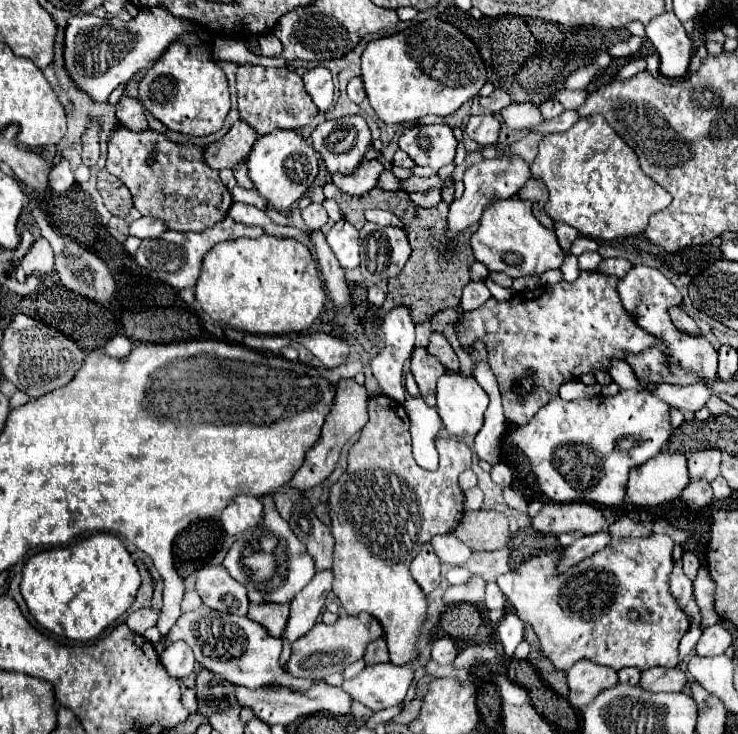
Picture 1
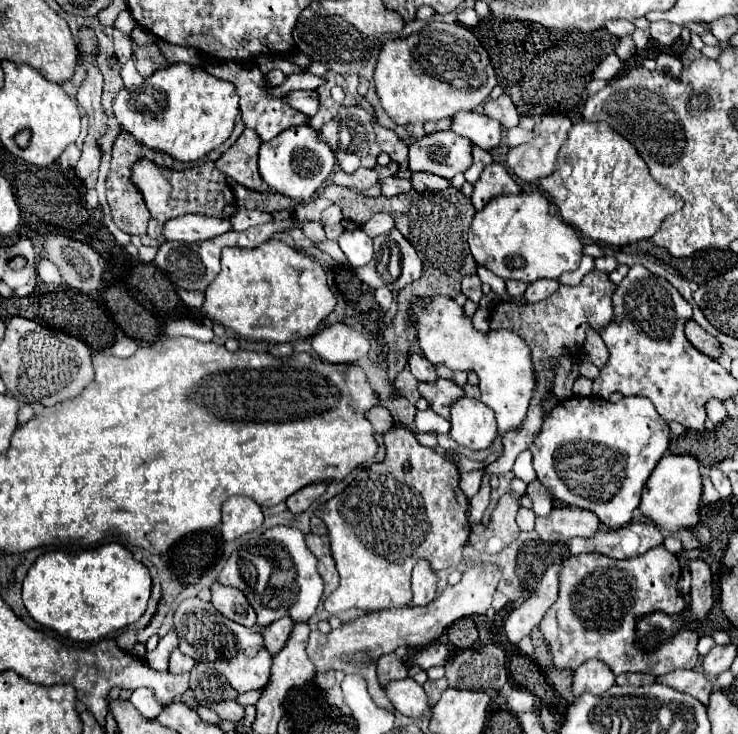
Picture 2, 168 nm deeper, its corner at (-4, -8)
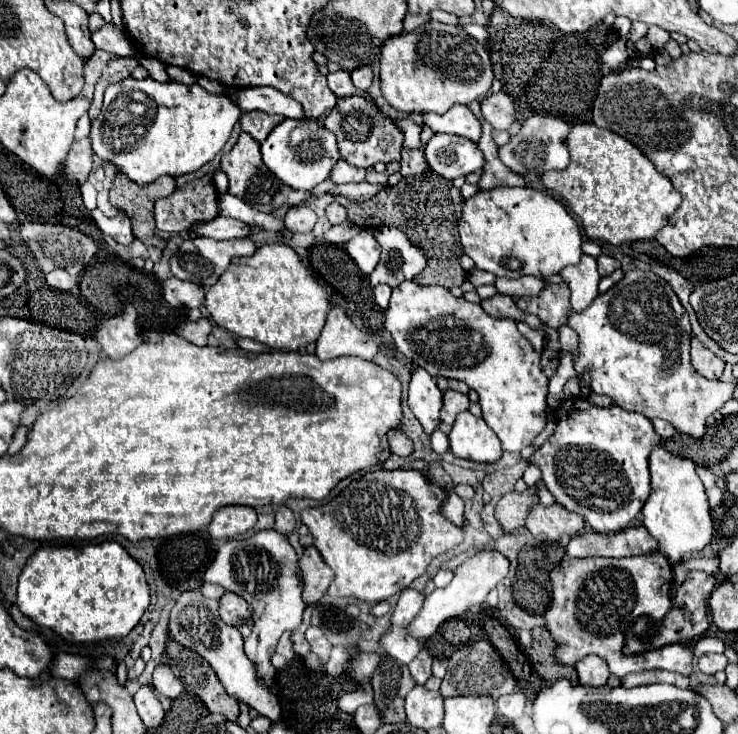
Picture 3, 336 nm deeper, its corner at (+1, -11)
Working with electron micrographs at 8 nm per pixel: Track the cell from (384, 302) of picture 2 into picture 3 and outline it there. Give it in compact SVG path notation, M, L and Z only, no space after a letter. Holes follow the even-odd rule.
M378 285L378 287L374 287L374 299L376 299L376 303L378 303L382 309L388 307L390 291L392 291L392 289L390 289L388 285Z

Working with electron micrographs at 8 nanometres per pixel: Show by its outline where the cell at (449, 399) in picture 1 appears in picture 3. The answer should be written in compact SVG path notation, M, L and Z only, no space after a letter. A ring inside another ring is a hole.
M470 411L458 415L448 439L456 457L492 463L502 455L500 439L496 433L486 425L482 417L474 417Z

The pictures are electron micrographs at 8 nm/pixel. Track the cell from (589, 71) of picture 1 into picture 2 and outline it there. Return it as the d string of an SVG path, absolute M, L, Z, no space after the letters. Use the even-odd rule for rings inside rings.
M609 54L609 56L603 60L603 64L599 66L599 70L595 72L595 78L611 80L619 70L621 70L621 60L617 58L617 54Z

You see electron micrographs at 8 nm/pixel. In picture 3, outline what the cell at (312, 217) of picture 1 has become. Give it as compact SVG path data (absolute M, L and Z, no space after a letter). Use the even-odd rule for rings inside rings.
M330 203L326 207L326 217L328 217L328 221L332 225L338 225L338 223L346 221L346 209L342 205L338 205L338 203Z

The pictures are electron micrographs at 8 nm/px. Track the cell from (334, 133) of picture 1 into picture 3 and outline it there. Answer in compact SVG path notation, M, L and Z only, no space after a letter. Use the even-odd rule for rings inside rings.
M360 95L340 99L338 105L326 115L324 127L336 135L340 157L346 159L346 163L350 163L354 167L370 169L378 161L382 161L382 163L400 161L400 149L402 149L402 141L404 141L402 131L398 131L388 117L384 117L374 105L370 105ZM350 151L354 151L354 155L348 155Z

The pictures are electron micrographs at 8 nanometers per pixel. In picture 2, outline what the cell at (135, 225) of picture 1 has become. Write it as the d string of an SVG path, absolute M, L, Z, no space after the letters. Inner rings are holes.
M187 214L187 216L179 216L179 218L165 222L163 236L167 240L191 244L191 242L217 238L217 236L229 232L231 228L233 226L231 226L229 218L221 220L221 218L213 218L213 216L205 216L205 214Z

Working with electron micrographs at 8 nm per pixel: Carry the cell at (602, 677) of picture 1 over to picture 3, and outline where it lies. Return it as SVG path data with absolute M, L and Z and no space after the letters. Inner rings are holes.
M596 655L580 659L574 667L578 671L580 685L584 685L584 687L604 687L608 681L608 675L610 675L608 665L602 663L602 659Z

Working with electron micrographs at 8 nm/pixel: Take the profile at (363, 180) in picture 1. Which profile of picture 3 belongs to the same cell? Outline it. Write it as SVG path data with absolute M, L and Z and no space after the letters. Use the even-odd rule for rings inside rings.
M340 159L332 173L330 173L330 179L334 183L360 183L366 179L366 169L358 169L358 167L352 167L348 165L344 159Z

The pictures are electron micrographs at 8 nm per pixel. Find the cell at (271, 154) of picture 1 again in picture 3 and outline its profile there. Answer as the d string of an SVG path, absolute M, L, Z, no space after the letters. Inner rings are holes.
M284 119L278 127L272 129L268 139L260 145L260 151L268 171L298 191L312 191L330 175L334 163L340 159L336 137L312 119Z

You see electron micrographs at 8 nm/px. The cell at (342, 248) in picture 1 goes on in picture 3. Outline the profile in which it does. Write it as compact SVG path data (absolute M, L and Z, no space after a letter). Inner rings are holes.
M364 229L354 239L346 243L346 253L352 257L352 261L358 265L358 269L368 275L374 271L378 259L380 259L380 247L372 235L372 231Z

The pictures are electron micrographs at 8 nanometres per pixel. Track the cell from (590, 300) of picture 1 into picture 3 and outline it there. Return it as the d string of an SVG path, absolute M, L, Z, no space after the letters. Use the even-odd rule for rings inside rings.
M548 283L538 297L522 297L516 301L516 305L522 311L528 313L536 313L540 317L540 321L544 321L550 329L558 331L560 327L566 325L566 319L570 315L570 289L566 287L566 283Z

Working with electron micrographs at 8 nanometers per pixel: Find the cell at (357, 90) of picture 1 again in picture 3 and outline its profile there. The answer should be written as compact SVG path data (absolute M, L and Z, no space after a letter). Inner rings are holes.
M360 67L352 71L352 83L358 91L368 91L370 83L372 83L372 69L370 67Z

